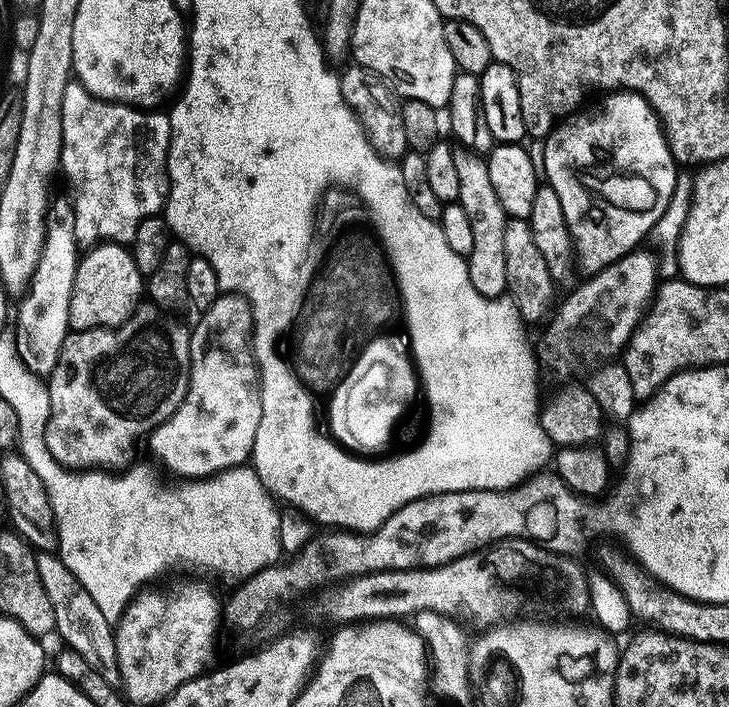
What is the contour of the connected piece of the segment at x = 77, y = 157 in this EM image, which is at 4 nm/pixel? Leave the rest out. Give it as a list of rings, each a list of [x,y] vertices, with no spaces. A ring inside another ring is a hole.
[[[79,82],[68,83],[62,93],[60,168],[72,183],[74,234],[81,249],[101,242],[131,245],[141,222],[165,207],[170,140],[171,122],[164,112],[103,100]]]

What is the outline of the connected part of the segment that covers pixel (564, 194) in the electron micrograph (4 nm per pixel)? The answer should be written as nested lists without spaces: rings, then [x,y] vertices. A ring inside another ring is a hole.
[[[612,90],[607,93],[597,104],[589,103],[572,113],[563,122],[557,123],[556,127],[543,137],[544,141],[544,167],[542,169],[543,179],[552,187],[554,194],[558,194],[558,199],[562,202],[562,214],[566,218],[566,226],[570,230],[572,239],[572,251],[575,263],[584,271],[584,274],[601,272],[606,266],[610,266],[618,258],[622,258],[627,252],[639,249],[640,244],[645,243],[646,237],[651,233],[654,222],[662,218],[666,206],[674,202],[672,196],[676,192],[676,171],[678,165],[676,159],[672,157],[672,151],[668,149],[668,140],[664,137],[664,130],[660,127],[660,120],[656,116],[656,111],[648,105],[646,98],[642,98],[636,92],[625,92],[623,90]]]

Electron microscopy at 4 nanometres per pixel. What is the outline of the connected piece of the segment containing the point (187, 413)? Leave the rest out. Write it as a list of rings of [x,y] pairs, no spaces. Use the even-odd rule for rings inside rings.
[[[221,294],[216,301],[203,309],[200,321],[196,324],[196,329],[191,329],[188,341],[190,342],[190,378],[188,379],[188,389],[184,395],[184,400],[170,414],[166,422],[162,422],[152,431],[152,435],[147,437],[146,444],[152,447],[152,452],[158,459],[164,460],[164,464],[172,472],[177,472],[180,478],[211,478],[217,472],[224,472],[227,468],[236,468],[243,465],[251,457],[254,438],[258,434],[258,422],[262,422],[262,398],[260,397],[260,370],[257,367],[256,356],[252,351],[252,310],[247,297],[239,294]]]

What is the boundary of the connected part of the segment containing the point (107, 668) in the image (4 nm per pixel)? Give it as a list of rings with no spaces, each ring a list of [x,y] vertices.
[[[39,551],[37,553],[38,576],[46,590],[46,595],[54,608],[55,633],[59,635],[67,647],[74,649],[90,666],[97,670],[106,682],[114,685],[120,684],[120,671],[117,666],[116,637],[113,625],[103,617],[102,610],[95,605],[91,597],[78,578],[74,577],[59,555],[51,552]]]

